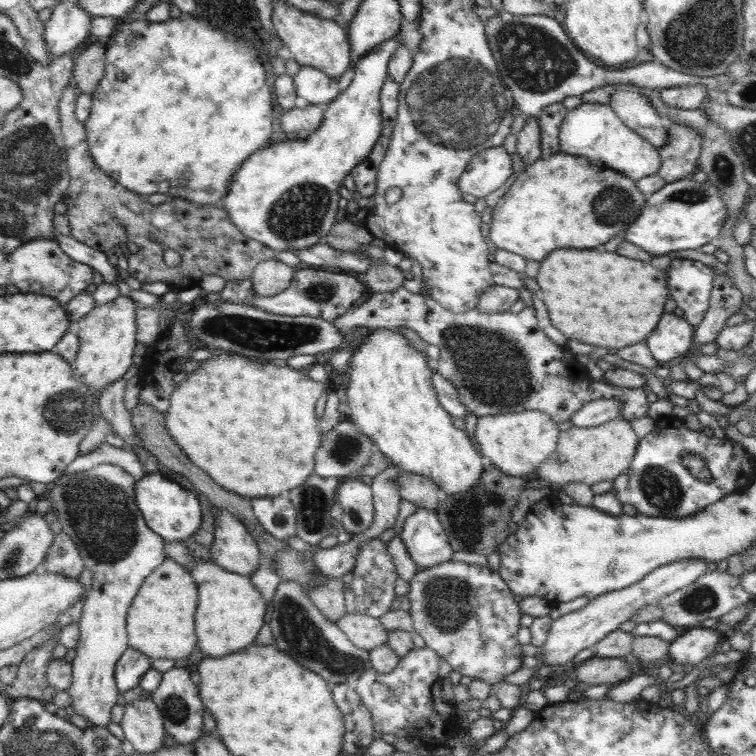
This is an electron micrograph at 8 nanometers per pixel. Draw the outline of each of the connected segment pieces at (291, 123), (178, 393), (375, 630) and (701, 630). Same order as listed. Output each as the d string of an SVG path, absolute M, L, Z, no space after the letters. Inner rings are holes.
M311 103L305 108L294 107L285 110L280 118L282 132L293 136L302 130L314 132L322 124L323 114L323 106Z
M218 352L210 358L198 362L198 367L192 373L187 374L180 383L175 383L174 392L170 397L170 406L164 414L164 428L168 430L168 434L172 436L176 446L192 460L192 464L196 464L198 468L208 472L212 481L220 484L222 488L228 488L228 491L247 499L285 495L301 486L310 475L314 474L316 449L320 447L320 439L322 438L314 406L316 406L319 396L326 391L324 384L312 380L307 371L296 370L288 366L278 367L270 361L250 359L235 353Z
M347 612L335 623L358 648L369 651L376 646L387 644L389 632L384 629L378 618Z
M696 626L686 628L670 642L669 658L678 664L698 666L704 658L710 658L716 651L716 644L722 642L726 636L716 628Z

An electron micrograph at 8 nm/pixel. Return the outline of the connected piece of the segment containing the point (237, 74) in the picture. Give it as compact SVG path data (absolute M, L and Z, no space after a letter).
M194 16L168 18L164 22L124 20L118 22L105 47L105 69L98 86L91 92L91 109L84 122L87 143L94 162L117 184L136 194L166 194L169 199L183 198L199 206L223 207L222 198L228 191L232 174L252 154L266 147L266 140L272 136L272 103L270 88L266 84L266 72L260 66L256 48L246 40L236 40L220 30L214 30L206 22Z

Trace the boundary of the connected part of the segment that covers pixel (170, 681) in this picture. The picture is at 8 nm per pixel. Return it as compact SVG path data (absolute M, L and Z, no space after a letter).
M172 667L162 676L162 683L152 692L154 705L163 719L165 732L174 738L178 745L194 745L204 734L205 706L199 696L199 688L192 683L192 678L185 667Z

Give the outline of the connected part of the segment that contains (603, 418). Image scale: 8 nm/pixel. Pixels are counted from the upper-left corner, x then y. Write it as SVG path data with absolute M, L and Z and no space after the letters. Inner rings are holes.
M609 398L593 400L572 415L571 422L576 427L598 426L616 418L622 418L622 399Z

